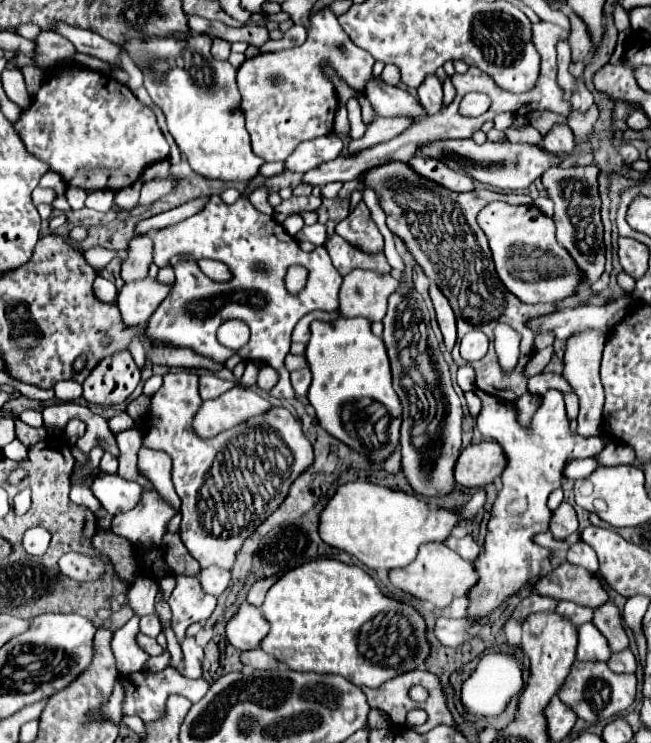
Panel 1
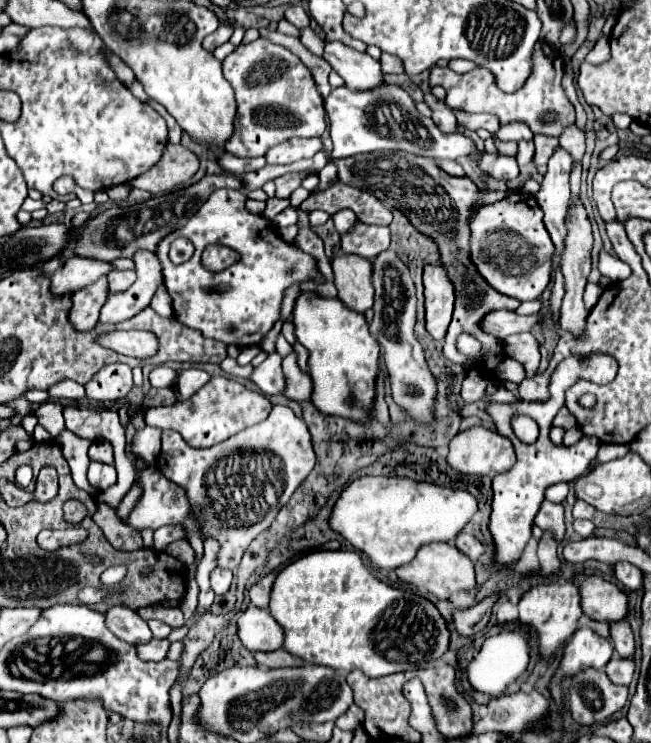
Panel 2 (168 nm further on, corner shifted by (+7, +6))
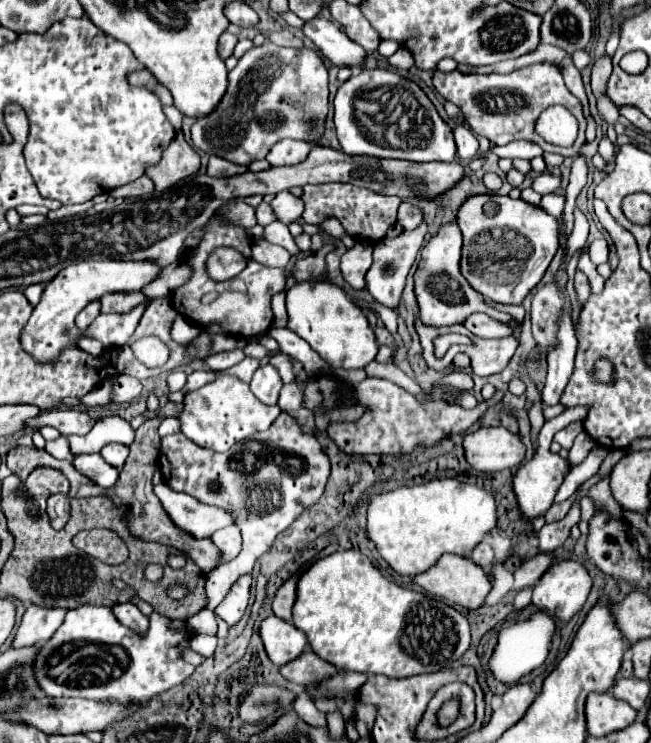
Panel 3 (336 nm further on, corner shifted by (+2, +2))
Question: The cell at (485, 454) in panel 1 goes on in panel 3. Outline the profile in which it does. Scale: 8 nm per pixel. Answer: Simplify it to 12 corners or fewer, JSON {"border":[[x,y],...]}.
{"border":[[480,427],[462,441],[482,473],[524,461],[524,445],[504,427]]}

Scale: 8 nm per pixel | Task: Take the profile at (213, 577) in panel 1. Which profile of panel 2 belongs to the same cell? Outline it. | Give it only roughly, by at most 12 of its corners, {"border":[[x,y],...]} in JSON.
{"border":[[217,567],[211,573],[211,587],[225,595],[231,587],[233,573]]}

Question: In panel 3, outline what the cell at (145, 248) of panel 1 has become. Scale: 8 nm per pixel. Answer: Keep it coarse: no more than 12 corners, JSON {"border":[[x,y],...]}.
{"border":[[108,293],[100,299],[102,313],[128,313],[144,301],[136,293]]}

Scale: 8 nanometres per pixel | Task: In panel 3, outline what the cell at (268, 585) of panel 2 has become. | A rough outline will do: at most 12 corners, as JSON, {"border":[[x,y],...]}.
{"border":[[296,577],[280,585],[272,599],[276,617],[290,621],[296,599]]}

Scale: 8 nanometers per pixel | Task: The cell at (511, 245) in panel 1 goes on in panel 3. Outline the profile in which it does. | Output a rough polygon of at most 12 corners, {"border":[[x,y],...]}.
{"border":[[474,195],[457,215],[460,269],[522,305],[558,251],[542,207]]}

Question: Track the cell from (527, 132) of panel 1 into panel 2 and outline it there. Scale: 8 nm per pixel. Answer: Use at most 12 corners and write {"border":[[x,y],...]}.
{"border":[[518,143],[516,156],[519,167],[533,161],[534,143]]}

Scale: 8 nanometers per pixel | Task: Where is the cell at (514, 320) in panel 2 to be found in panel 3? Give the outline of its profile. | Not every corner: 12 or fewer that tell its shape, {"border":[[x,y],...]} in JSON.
{"border":[[472,313],[464,327],[484,339],[510,337],[510,325]]}

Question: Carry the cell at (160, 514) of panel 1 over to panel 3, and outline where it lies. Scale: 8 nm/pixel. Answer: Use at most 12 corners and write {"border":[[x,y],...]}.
{"border":[[158,483],[172,523],[196,539],[232,525],[224,509]]}

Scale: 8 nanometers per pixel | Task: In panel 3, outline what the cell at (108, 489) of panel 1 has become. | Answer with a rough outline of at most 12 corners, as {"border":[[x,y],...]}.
{"border":[[98,453],[78,455],[72,465],[100,487],[118,481],[118,469]]}

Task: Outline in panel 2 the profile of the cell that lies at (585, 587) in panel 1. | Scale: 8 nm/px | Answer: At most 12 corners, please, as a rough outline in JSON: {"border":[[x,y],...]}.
{"border":[[579,575],[581,607],[593,621],[629,615],[629,597],[603,577]]}

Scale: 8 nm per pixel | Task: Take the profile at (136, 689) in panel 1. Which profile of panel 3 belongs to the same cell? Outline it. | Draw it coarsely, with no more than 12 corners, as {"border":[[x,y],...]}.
{"border":[[70,609],[34,655],[50,697],[142,705],[194,671],[188,633]]}

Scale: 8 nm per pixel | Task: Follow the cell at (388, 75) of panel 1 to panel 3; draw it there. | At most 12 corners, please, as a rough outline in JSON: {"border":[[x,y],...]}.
{"border":[[400,47],[388,65],[394,69],[410,71],[414,59],[404,47]]}

